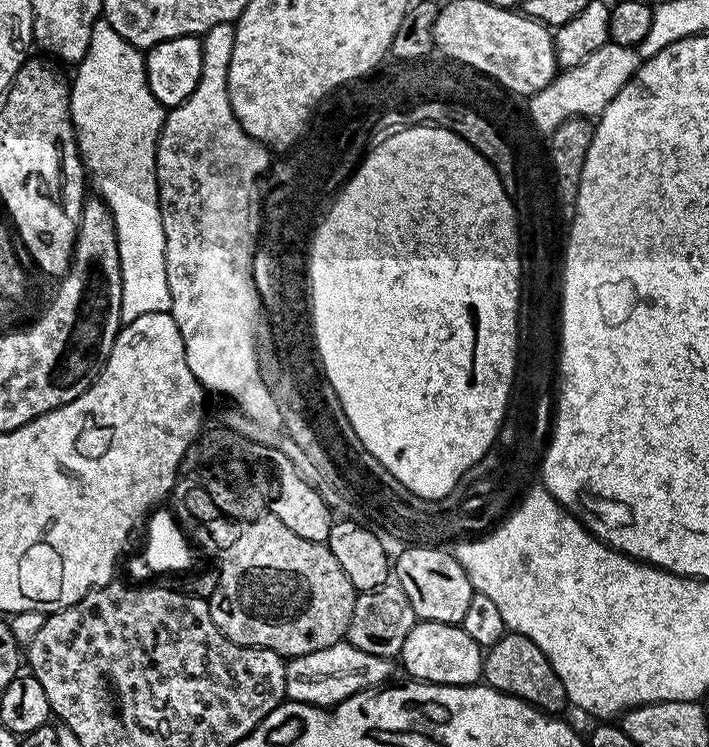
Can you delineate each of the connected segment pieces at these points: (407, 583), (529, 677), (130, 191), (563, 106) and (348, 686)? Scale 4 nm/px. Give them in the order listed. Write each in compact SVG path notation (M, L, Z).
M443 547L403 549L404 553L394 560L394 580L402 586L406 598L410 598L410 606L414 606L417 621L446 622L459 624L466 615L473 594L472 583L456 561L455 555Z
M505 632L503 638L494 642L494 646L484 652L482 680L488 687L510 694L514 698L522 698L542 712L560 714L563 713L563 708L569 707L566 686L562 686L562 678L554 674L554 666L550 666L546 654L542 654L542 650L538 650L538 646L530 642L530 638L517 632Z
M101 18L97 20L94 30L90 34L90 46L86 54L75 65L76 77L70 80L70 95L72 97L72 124L76 127L76 147L80 149L80 159L90 177L90 184L96 187L95 195L103 200L114 218L114 230L116 231L116 241L118 242L118 258L120 259L120 277L122 278L122 306L120 307L120 319L124 324L134 322L134 318L142 318L142 314L154 314L155 312L166 312L171 309L172 299L170 298L170 286L166 282L166 234L162 230L162 210L160 209L160 199L158 198L158 182L156 181L156 147L160 131L164 125L166 109L164 105L150 94L150 86L146 78L144 69L145 53L136 48L114 26L110 26L108 21Z
M614 43L603 44L586 62L578 62L578 66L557 71L556 77L542 90L538 90L527 101L526 115L533 128L540 134L551 134L555 128L562 126L575 116L589 118L599 117L600 113L610 106L612 99L630 82L632 75L640 69L642 57L636 48L618 46Z
M341 642L326 646L322 650L314 650L305 656L291 657L284 665L284 694L288 700L296 700L300 704L335 706L354 694L365 692L368 688L379 689L387 681L384 679L391 674L392 666L392 660L382 658L378 654L366 654L366 650L358 650L350 643Z

